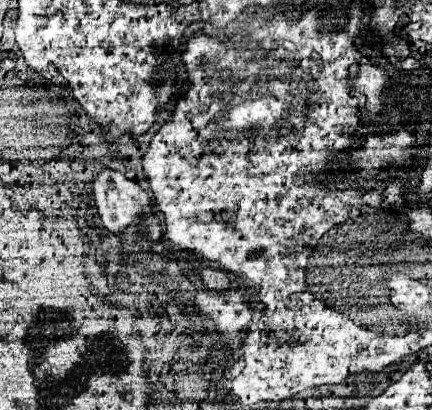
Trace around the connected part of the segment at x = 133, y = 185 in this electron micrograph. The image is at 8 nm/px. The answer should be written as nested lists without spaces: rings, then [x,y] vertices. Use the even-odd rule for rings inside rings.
[[[102,168],[96,174],[96,180],[92,184],[94,188],[94,196],[96,196],[96,206],[102,218],[102,224],[112,232],[112,234],[122,234],[126,228],[130,226],[144,226],[144,234],[150,242],[158,242],[162,238],[162,228],[160,228],[160,220],[154,214],[154,206],[150,196],[140,188],[138,182],[128,180],[124,174]],[[144,218],[144,220],[140,220]]]

